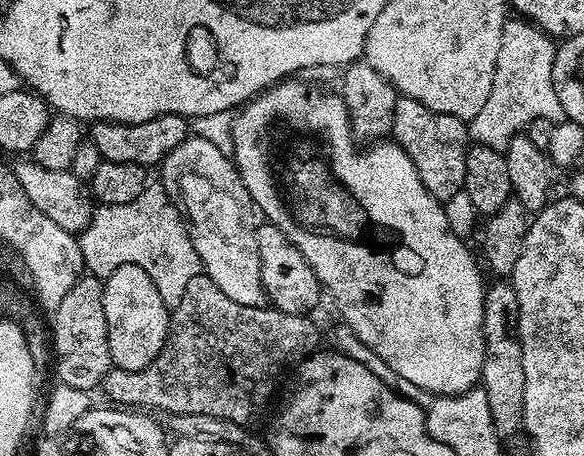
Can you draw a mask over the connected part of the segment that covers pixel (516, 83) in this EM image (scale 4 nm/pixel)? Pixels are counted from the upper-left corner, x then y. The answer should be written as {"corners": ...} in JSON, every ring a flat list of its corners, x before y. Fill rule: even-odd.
{"corners":[[507,19,500,38,496,73,488,101,468,122,471,139,477,145,492,147,493,150,505,151,512,139,536,119,548,119,555,124,567,119,552,81,552,66,557,50,555,41,527,19,515,19]]}

